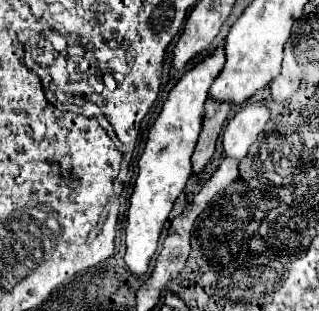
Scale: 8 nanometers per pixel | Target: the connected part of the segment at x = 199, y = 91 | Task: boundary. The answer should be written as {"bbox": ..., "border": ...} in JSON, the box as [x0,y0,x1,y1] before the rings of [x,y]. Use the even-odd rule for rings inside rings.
{"bbox":[125,44,225,274],"border":[[[219,44],[207,58],[199,60],[189,72],[185,72],[179,82],[169,92],[161,114],[149,130],[145,150],[139,158],[139,176],[135,190],[131,194],[131,206],[127,216],[127,254],[125,262],[133,274],[143,274],[149,268],[149,260],[157,250],[161,228],[173,208],[175,198],[183,192],[191,176],[191,154],[201,132],[201,122],[205,114],[205,100],[209,88],[225,64],[223,44]]]}

